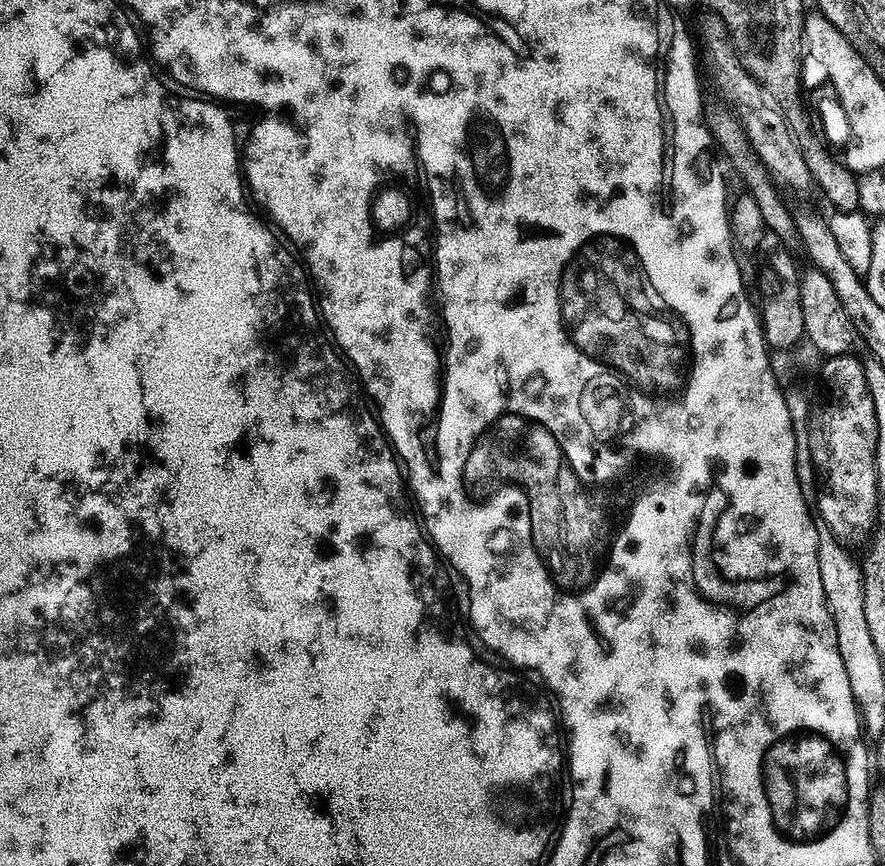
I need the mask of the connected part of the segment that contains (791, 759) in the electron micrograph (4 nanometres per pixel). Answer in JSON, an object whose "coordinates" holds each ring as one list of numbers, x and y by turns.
{"coordinates":[[792,728,792,732,776,736,776,740,760,752,760,792,764,792,764,800,768,800,772,828,776,828,776,836,784,836,784,844,796,844,796,848,804,848,804,844,820,844,820,840,828,836,828,828,836,828,836,824,844,820,844,800,848,800,848,796,840,796,840,792,848,788,848,780,844,780,848,768,840,768,836,760,828,760,836,748,840,748,840,744,836,744,828,732,816,732,816,728]]}

